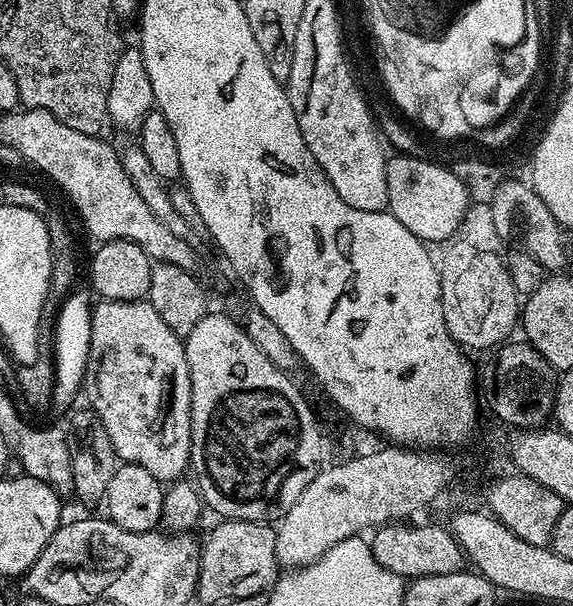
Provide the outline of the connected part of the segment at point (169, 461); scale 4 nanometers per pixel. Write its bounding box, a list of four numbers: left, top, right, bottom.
[83,299,192,483]

